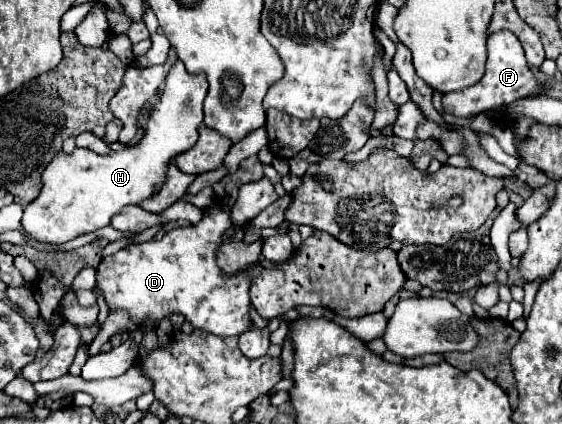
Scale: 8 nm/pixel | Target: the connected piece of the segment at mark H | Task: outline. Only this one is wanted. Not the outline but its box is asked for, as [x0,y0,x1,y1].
[22,63,208,243]

